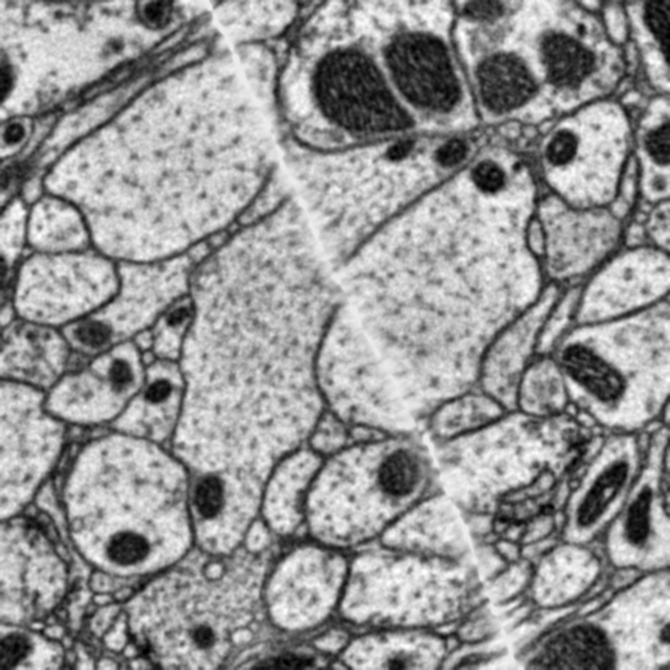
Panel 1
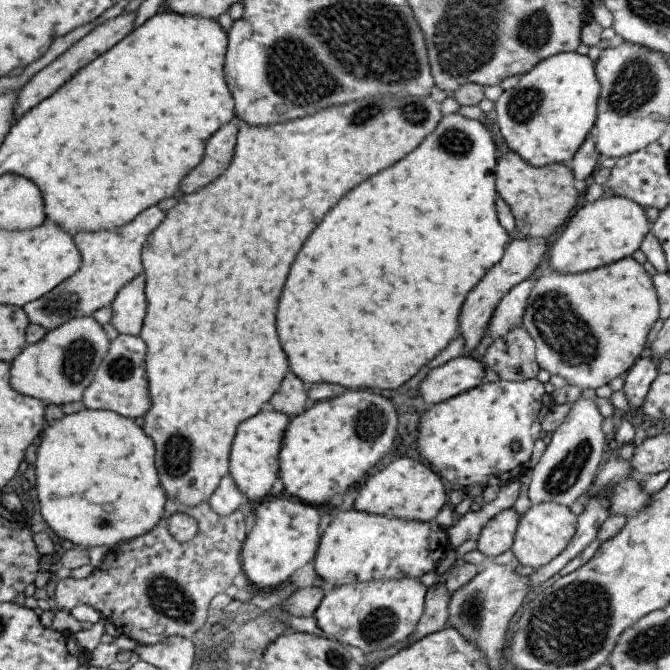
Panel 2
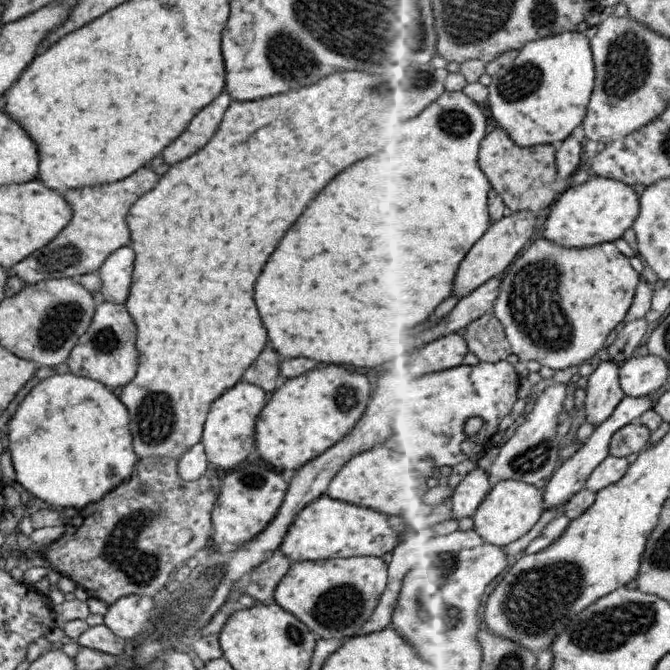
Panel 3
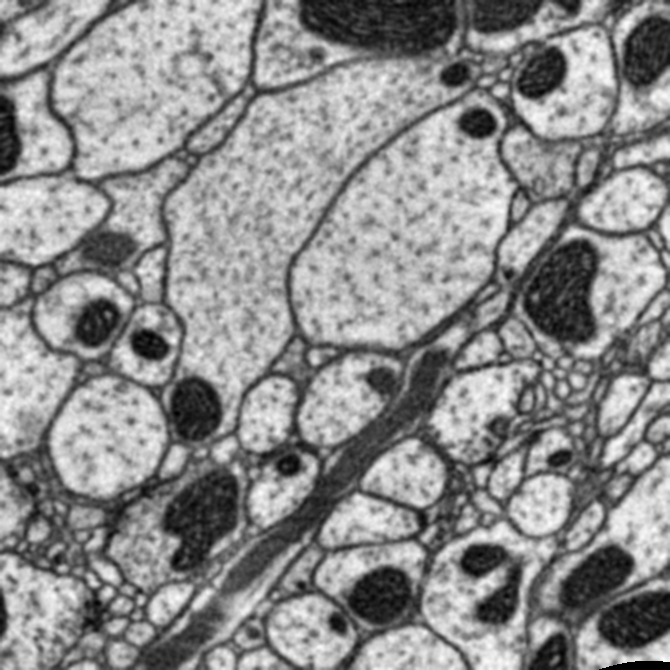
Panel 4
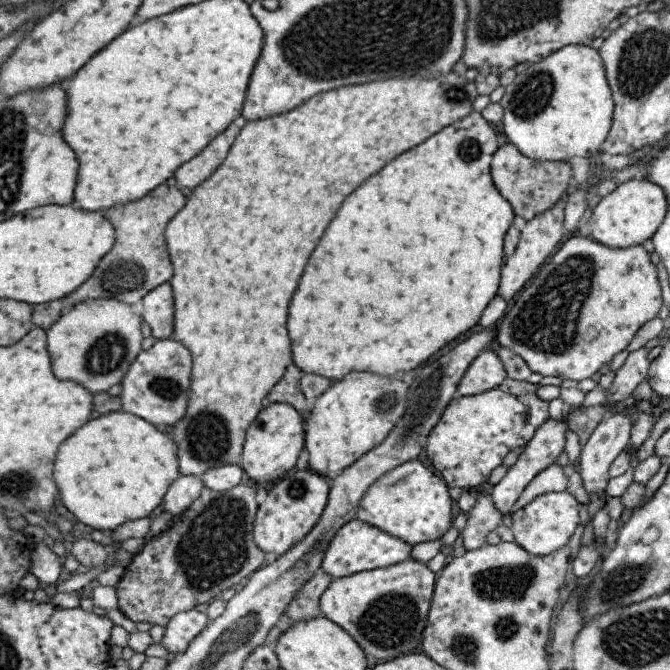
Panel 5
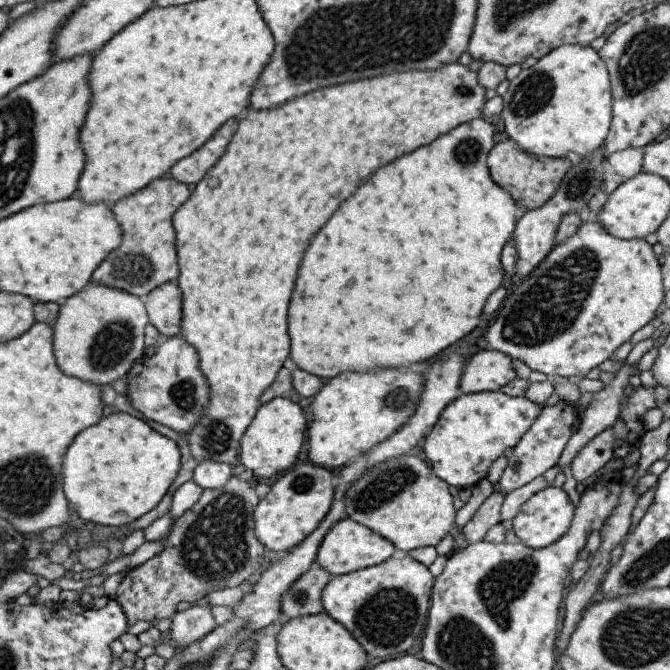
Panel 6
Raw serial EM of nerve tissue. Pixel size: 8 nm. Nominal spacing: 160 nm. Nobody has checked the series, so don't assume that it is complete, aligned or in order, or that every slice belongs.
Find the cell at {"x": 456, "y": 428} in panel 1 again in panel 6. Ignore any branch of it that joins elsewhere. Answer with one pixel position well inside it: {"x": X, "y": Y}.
{"x": 488, "y": 370}

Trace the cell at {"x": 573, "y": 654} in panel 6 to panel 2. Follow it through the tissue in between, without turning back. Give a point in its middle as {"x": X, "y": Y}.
{"x": 656, "y": 659}

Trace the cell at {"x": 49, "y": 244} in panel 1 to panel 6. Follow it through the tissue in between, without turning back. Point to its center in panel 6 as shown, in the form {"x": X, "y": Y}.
{"x": 23, "y": 150}

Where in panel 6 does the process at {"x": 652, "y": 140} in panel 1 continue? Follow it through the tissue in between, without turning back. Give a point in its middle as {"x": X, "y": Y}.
{"x": 656, "y": 61}

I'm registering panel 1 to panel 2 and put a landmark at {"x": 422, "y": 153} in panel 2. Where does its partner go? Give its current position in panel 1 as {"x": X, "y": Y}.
{"x": 470, "y": 185}

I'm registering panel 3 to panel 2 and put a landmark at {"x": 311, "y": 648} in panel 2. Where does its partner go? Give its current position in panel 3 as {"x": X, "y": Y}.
{"x": 267, "y": 625}

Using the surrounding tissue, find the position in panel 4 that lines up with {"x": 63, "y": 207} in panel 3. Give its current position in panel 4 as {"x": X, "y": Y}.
{"x": 86, "y": 205}

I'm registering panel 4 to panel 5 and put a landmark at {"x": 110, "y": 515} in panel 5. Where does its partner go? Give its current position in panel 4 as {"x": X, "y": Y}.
{"x": 106, "y": 478}

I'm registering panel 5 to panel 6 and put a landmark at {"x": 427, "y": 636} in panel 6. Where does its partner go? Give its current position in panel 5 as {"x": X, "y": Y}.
{"x": 427, "y": 636}

